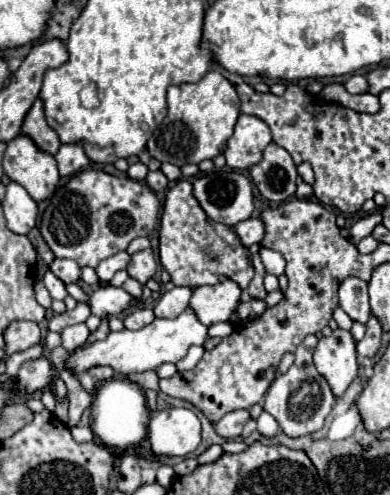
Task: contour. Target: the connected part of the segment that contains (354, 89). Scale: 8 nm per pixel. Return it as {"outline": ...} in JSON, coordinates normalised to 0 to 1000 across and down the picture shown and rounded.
{"outline":[[[903,152],[887,168],[882,168],[887,184],[892,188],[938,188],[944,184],[944,168],[938,168],[938,156],[933,152]]]}

